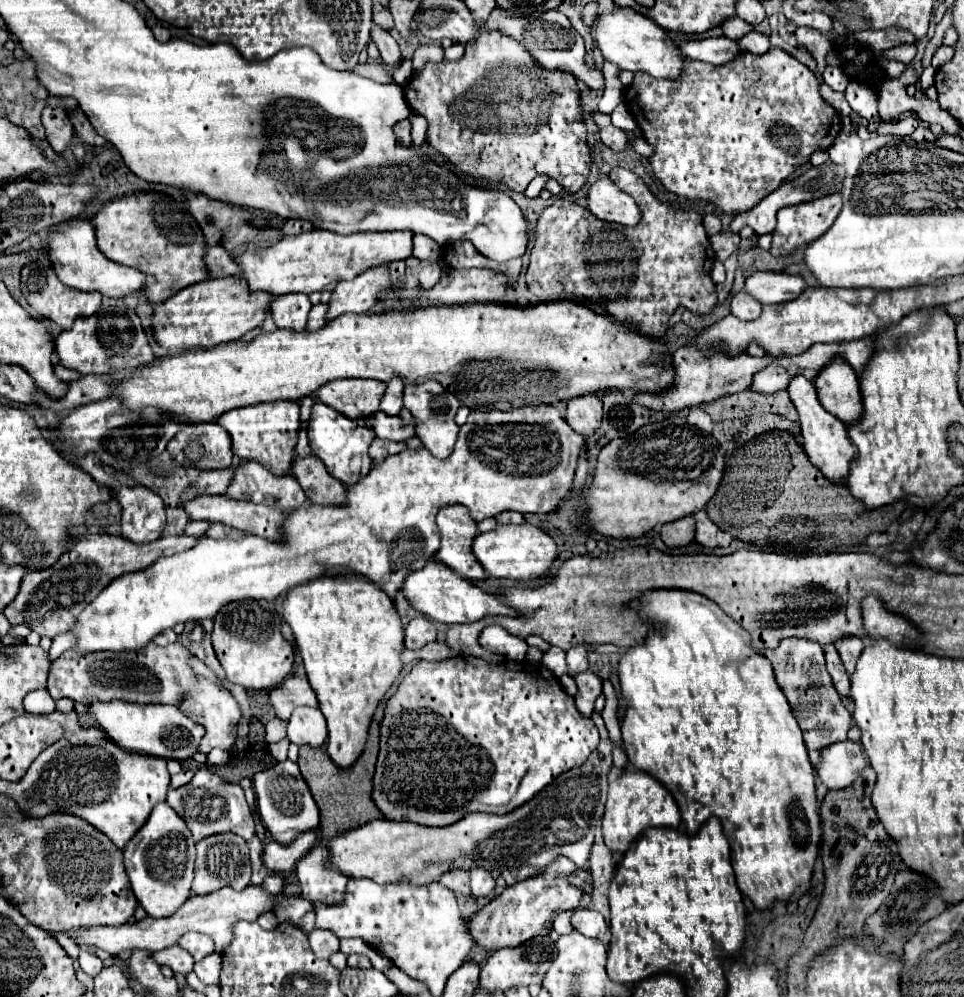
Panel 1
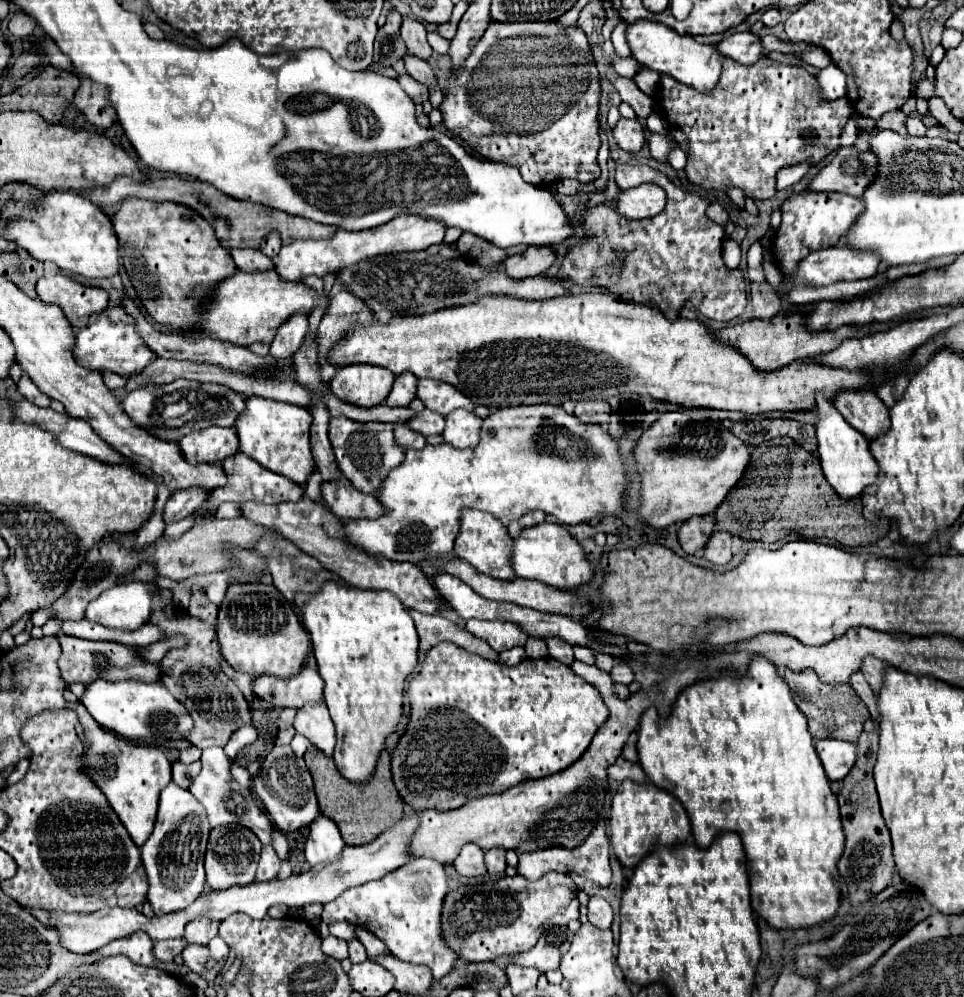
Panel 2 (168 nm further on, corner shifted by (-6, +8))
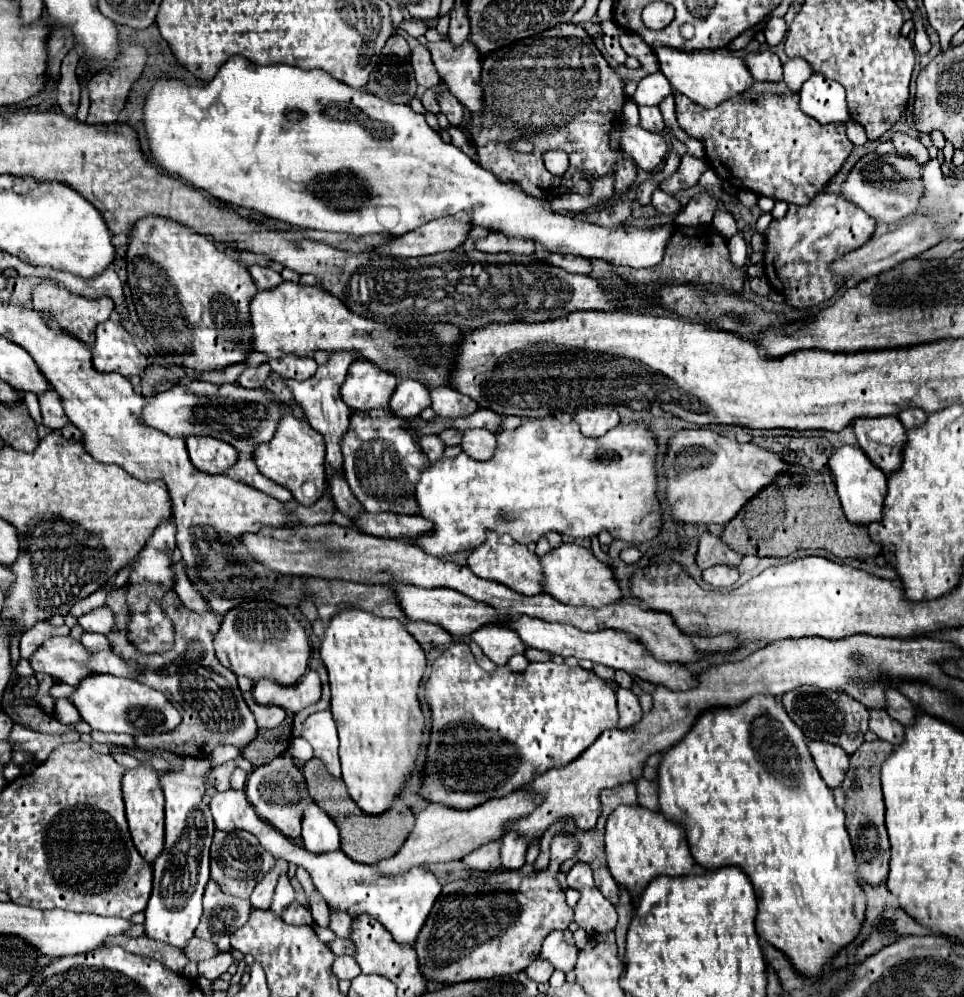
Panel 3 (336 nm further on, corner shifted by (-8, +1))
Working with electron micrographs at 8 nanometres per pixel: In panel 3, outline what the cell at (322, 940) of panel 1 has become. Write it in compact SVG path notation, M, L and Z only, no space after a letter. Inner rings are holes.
M336 956L332 972L338 976L338 980L352 980L360 974L360 966L352 956Z

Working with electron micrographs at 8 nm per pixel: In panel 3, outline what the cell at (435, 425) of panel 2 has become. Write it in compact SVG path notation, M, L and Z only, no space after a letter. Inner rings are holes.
M450 428L450 430L442 430L440 434L440 440L446 444L446 446L458 446L460 444L460 432L458 430L454 430L454 428Z

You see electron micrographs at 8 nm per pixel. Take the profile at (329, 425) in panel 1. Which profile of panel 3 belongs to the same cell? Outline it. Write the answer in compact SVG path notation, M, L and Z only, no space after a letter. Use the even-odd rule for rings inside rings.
M388 410L360 412L360 424L348 426L340 438L340 448L344 456L344 476L366 512L418 514L414 512L412 492L418 482L418 472L430 462L418 448L418 434L412 432L402 418L392 418L392 412Z

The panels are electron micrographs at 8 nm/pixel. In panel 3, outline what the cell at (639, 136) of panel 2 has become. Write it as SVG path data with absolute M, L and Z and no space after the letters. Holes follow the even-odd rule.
M640 126L624 128L620 146L628 156L632 156L638 168L648 172L654 170L662 162L668 150L668 144L662 134L652 134Z

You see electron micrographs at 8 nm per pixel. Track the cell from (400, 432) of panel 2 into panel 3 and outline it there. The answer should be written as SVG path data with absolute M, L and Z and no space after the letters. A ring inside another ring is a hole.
M420 436L418 438L418 444L420 444L422 452L426 452L426 456L428 456L430 462L442 458L444 444L442 444L442 440L438 440L438 436Z

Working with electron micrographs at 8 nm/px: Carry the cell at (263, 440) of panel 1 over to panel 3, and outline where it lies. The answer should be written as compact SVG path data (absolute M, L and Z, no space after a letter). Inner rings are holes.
M282 412L276 432L270 442L262 442L254 448L254 462L258 470L278 482L280 486L286 486L294 500L298 504L314 504L326 488L326 472L324 472L324 456L326 456L326 446L322 440L322 434L318 434L306 420L294 418L290 412Z

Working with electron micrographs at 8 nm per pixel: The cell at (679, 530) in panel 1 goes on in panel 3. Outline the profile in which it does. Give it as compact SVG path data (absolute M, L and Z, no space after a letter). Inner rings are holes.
M704 530L698 538L698 552L696 552L696 564L700 570L706 570L716 564L726 564L726 566L736 566L740 562L740 554L730 550L720 536L710 534Z

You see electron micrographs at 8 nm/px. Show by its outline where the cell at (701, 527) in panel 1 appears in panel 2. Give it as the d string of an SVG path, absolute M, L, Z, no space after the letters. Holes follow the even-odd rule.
M714 531L708 545L704 547L704 557L716 565L726 565L732 559L732 537L724 531Z

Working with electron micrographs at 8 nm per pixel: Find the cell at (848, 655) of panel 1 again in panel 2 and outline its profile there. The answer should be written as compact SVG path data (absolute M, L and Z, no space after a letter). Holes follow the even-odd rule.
M866 657L866 659L864 659L862 673L864 673L864 677L866 677L868 683L870 683L870 687L872 687L876 693L882 689L884 671L886 671L886 667L884 667L882 661L878 661L878 659L874 659L874 657Z

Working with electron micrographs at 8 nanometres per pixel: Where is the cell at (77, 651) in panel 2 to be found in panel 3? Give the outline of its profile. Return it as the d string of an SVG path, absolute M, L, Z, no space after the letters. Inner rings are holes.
M52 636L46 640L32 656L34 672L50 674L56 680L78 686L86 676L92 674L88 668L92 652L82 646L80 640L72 636Z

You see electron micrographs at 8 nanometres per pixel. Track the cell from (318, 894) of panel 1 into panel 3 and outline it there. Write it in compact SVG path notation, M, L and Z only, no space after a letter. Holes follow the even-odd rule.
M316 804L306 808L302 820L304 848L314 854L326 854L340 850L340 834L334 820Z

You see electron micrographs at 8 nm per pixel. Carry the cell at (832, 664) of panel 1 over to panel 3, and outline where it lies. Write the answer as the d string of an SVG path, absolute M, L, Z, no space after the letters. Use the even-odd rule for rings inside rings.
M880 708L870 710L870 730L882 740L892 740L892 744L900 744L904 736L904 726Z

